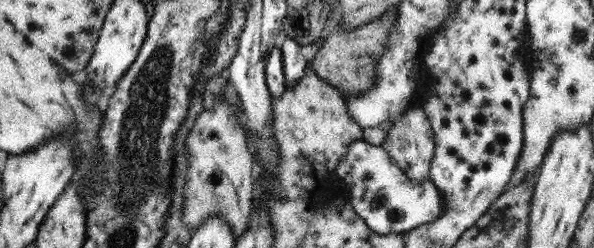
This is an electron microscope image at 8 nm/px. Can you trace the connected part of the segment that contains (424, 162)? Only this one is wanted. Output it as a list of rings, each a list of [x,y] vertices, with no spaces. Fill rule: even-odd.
[[[410,108],[401,114],[399,120],[394,121],[389,127],[386,138],[380,145],[387,152],[388,158],[395,163],[411,181],[425,181],[429,179],[429,163],[433,157],[432,130],[421,108]]]

